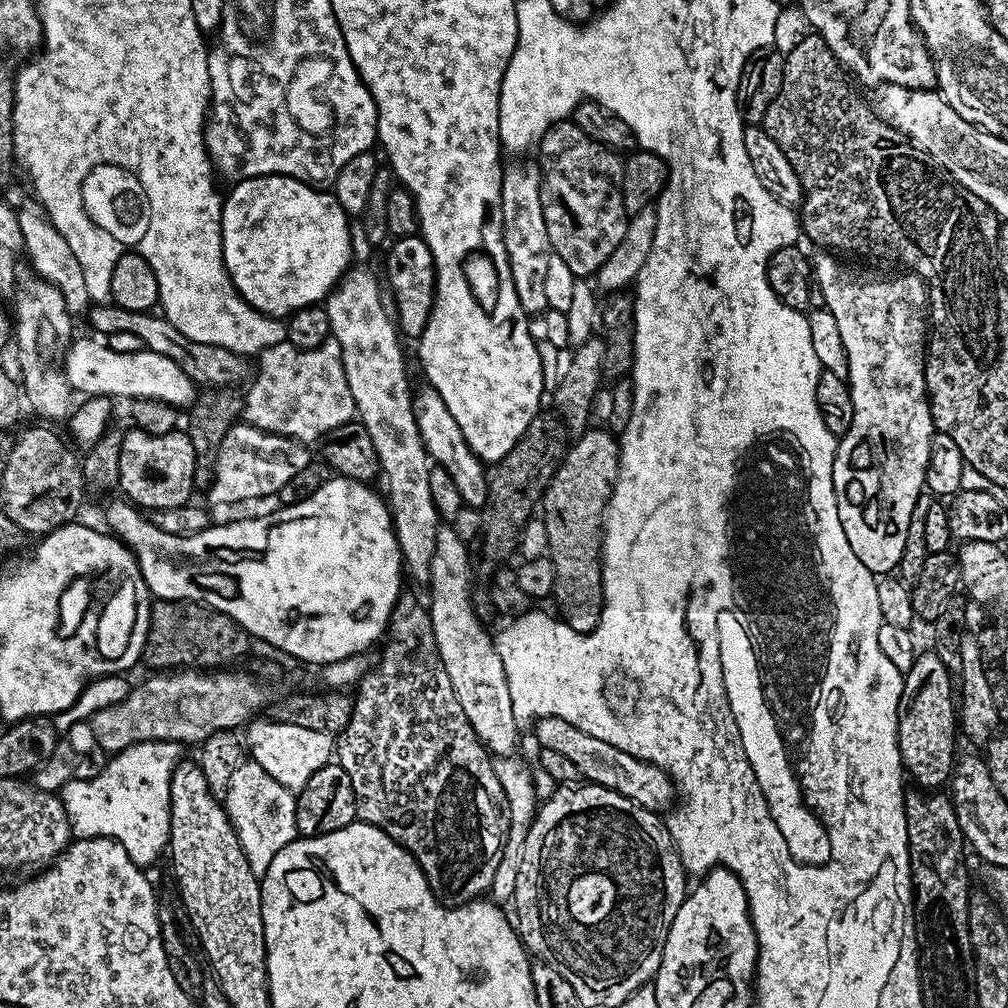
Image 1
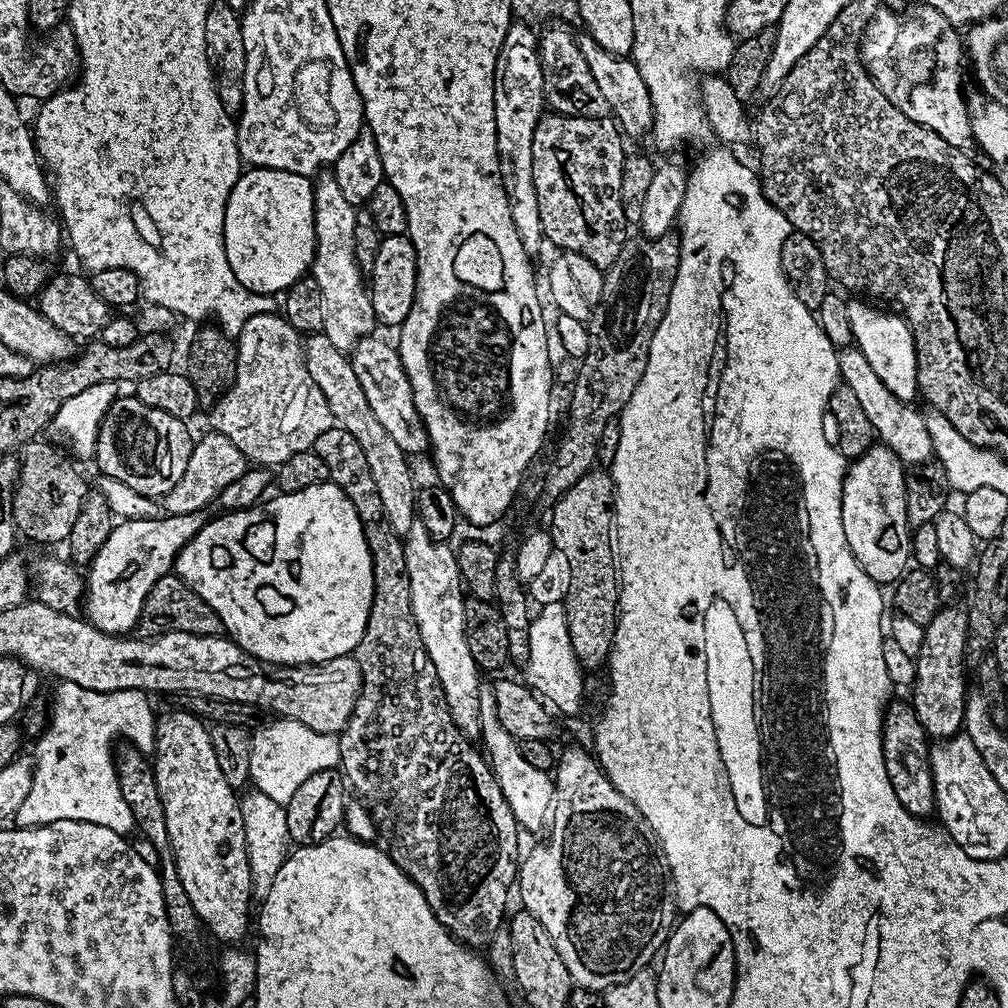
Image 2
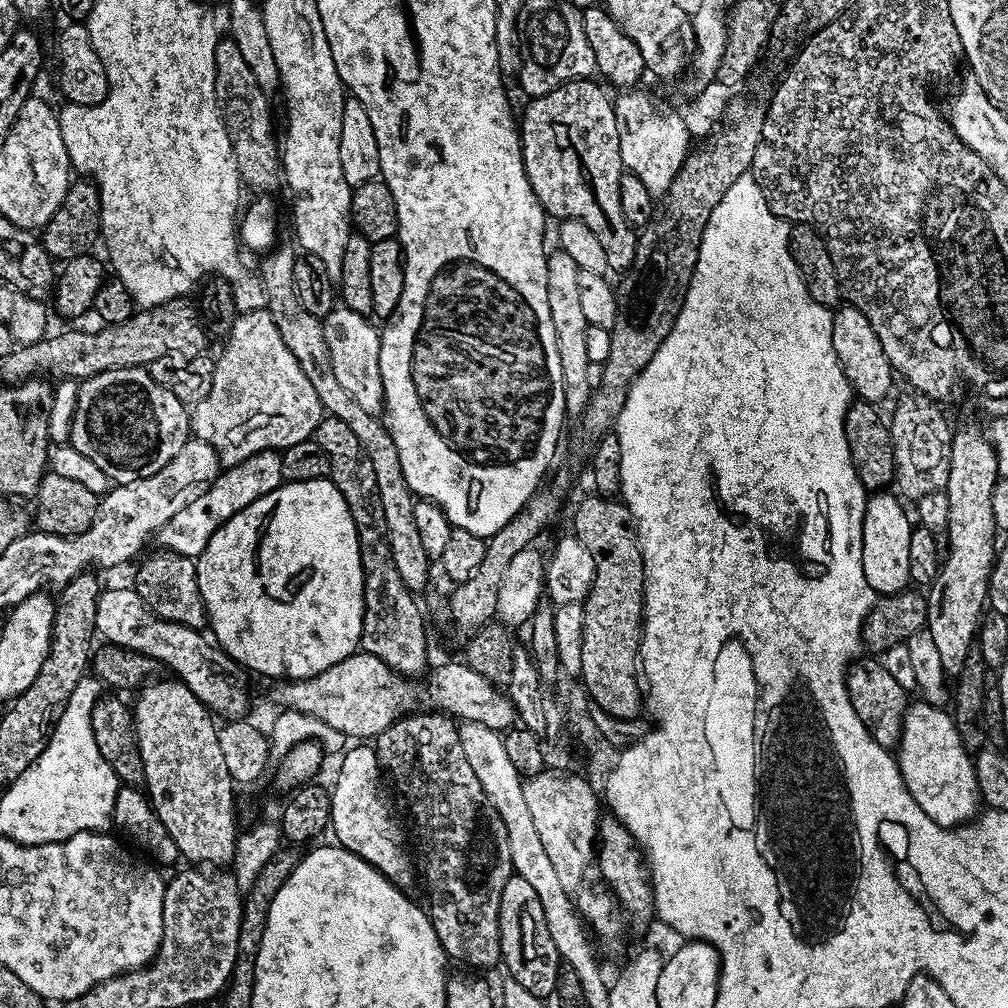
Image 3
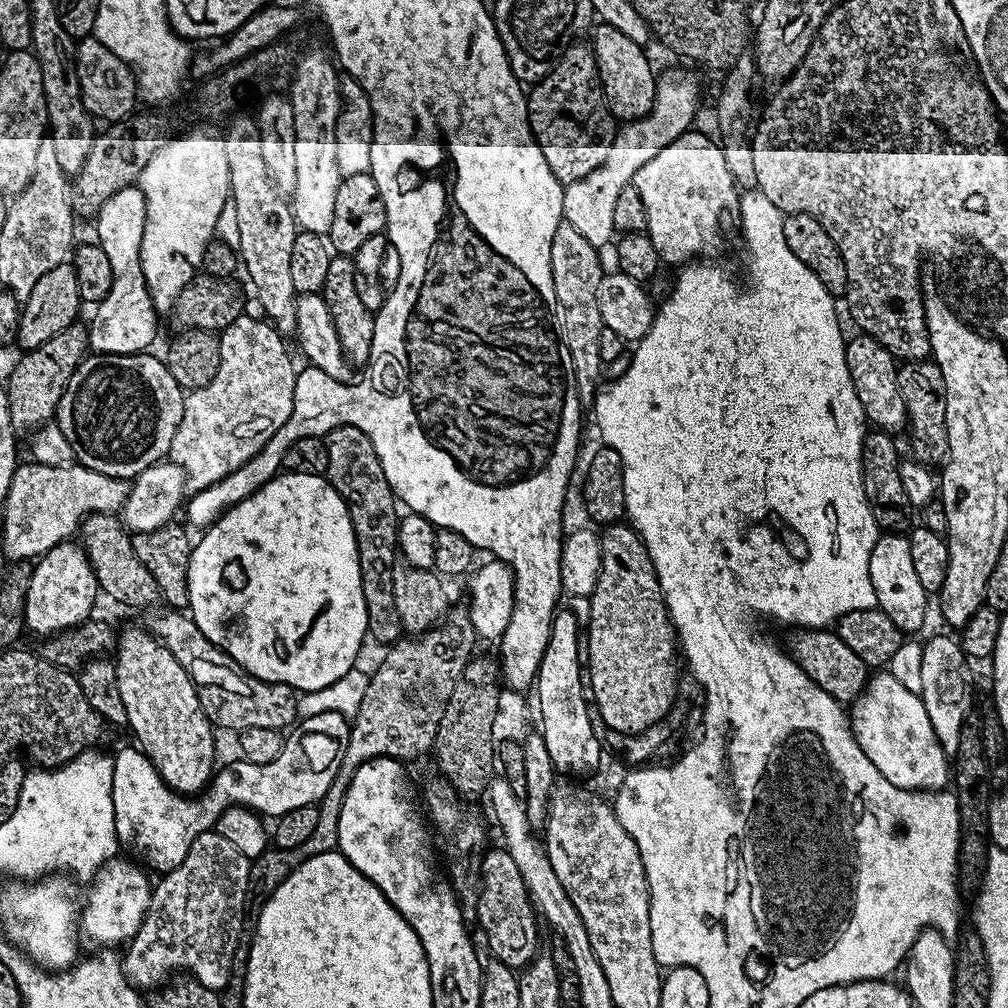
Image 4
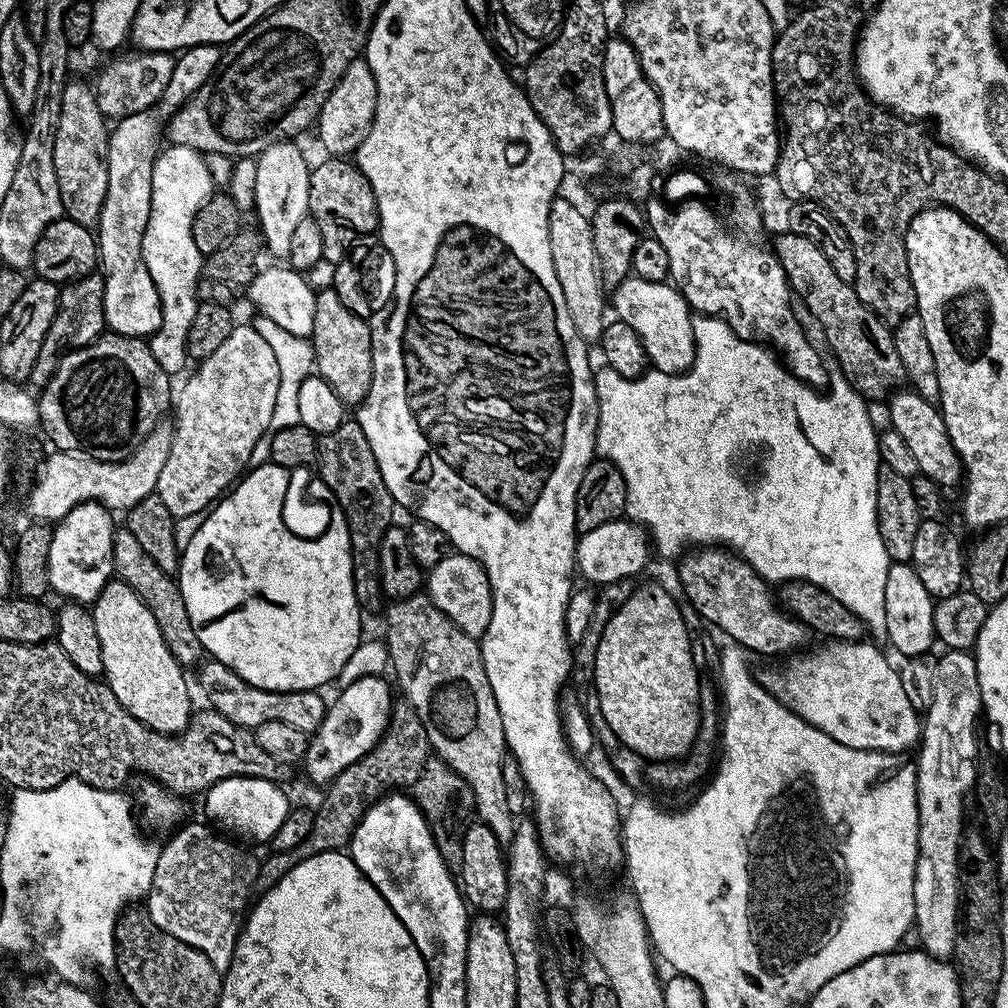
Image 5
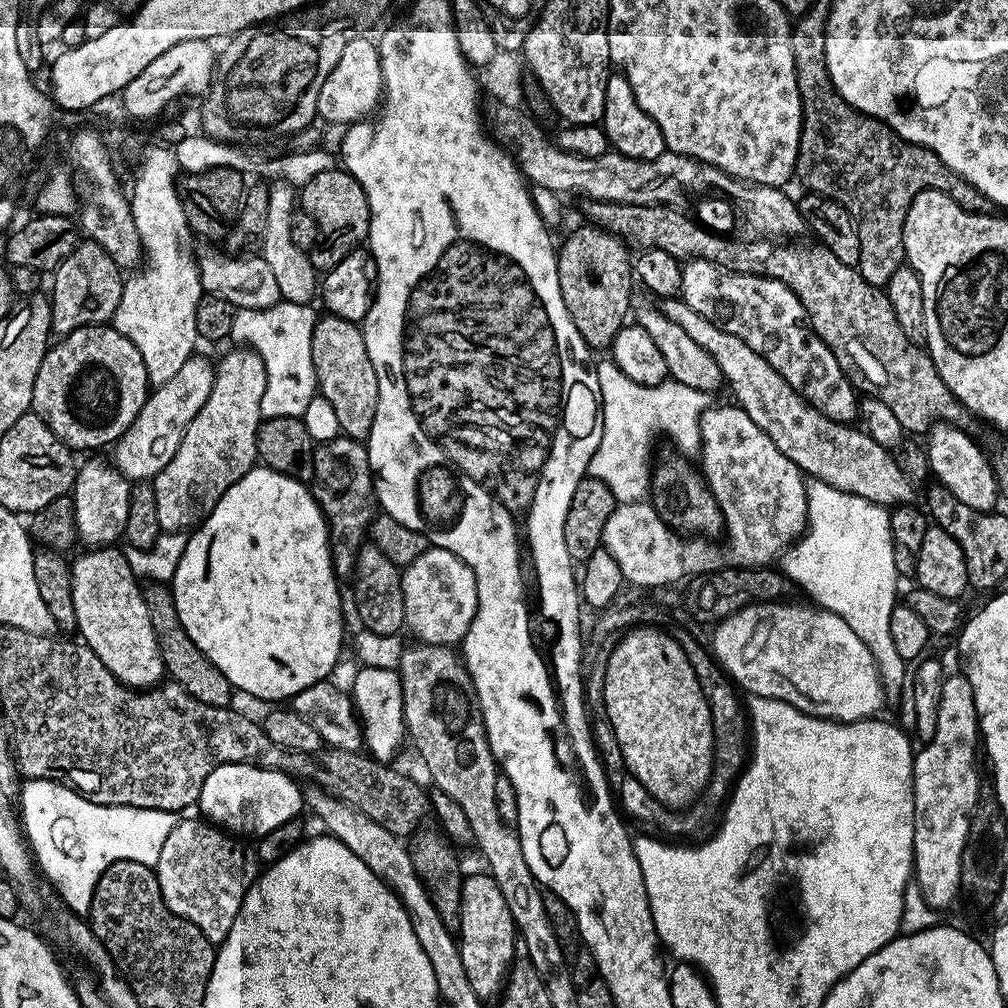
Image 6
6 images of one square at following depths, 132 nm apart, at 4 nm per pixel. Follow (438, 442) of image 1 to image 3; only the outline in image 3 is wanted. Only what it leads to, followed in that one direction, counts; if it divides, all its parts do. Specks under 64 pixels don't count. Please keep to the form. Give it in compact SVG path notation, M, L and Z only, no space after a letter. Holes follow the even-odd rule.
M345 306L333 308L329 316L323 317L322 323L326 346L330 350L330 362L334 366L338 383L357 400L358 406L362 406L366 414L379 417L384 411L384 387L380 369L381 329L369 317Z

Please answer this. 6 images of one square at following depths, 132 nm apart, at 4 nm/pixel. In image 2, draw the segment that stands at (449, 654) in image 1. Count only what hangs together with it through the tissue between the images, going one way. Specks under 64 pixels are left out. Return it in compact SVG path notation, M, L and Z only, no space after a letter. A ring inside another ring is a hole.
M491 690L481 691L480 694L479 739L484 740L483 747L486 749L486 759L492 773L496 775L498 786L514 814L517 825L524 830L540 827L543 829L546 817L551 813L554 803L553 777L542 770L534 770L534 766L530 766L530 762L526 762L521 745L498 722L494 694ZM486 747L488 747L488 752Z

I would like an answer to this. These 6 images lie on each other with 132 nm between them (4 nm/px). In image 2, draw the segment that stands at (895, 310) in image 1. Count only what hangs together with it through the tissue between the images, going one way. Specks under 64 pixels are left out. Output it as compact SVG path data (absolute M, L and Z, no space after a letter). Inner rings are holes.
M872 302L849 303L850 326L855 347L870 362L874 374L882 378L886 390L890 390L900 400L915 401L918 396L916 386L916 343L910 326L904 317L892 310L885 310ZM879 442L873 443L872 447L866 450L866 454L855 457L847 465L846 475L844 477L844 485L842 486L842 530L846 530L846 542L850 542L850 550L854 554L854 558L862 566L862 570L866 570L866 574L871 580L876 581L881 586L895 585L896 581L909 571L910 561L912 560L912 533L908 526L906 518L906 465L894 454L894 450L890 450L886 445Z

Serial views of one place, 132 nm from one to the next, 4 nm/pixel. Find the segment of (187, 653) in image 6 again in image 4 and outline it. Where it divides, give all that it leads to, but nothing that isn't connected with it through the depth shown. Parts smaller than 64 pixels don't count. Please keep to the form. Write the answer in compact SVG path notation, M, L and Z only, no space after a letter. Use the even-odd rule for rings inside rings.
M93 512L91 516L84 517L78 529L78 540L88 553L88 561L92 564L99 591L103 595L105 592L110 599L117 600L128 608L148 608L151 604L161 603L158 582L154 582L150 570L146 570L146 566L138 562L138 554L134 554L132 536L119 515Z

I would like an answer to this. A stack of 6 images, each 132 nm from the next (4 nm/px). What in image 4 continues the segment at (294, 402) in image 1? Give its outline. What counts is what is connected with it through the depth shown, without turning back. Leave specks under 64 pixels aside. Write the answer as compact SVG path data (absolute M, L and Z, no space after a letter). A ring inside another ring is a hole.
M251 314L239 316L229 328L219 333L220 361L214 382L193 388L184 397L184 413L174 434L170 460L184 472L189 493L206 490L238 470L238 466L245 464L275 434L278 426L290 418L290 410L294 406L297 369L292 368L288 348L284 345L285 337L267 319L259 319L255 320Z

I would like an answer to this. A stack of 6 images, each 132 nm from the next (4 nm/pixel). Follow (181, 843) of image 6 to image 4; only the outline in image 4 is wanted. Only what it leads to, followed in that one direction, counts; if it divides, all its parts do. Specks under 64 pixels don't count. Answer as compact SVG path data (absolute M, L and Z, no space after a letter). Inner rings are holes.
M209 830L194 840L182 866L159 877L160 885L157 883L152 889L152 901L148 904L140 929L127 945L128 953L123 953L122 956L124 977L133 988L159 989L169 977L176 974L171 972L181 968L184 971L181 973L189 974L193 979L202 982L207 989L223 991L232 976L233 960L242 928L242 914L248 900L251 861L251 857L236 850L222 835Z

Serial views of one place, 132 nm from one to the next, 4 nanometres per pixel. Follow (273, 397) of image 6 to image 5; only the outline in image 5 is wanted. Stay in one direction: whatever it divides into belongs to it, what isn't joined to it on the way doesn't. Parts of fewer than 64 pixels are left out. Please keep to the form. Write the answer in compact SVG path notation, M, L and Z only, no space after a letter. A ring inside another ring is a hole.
M257 315L255 319L252 322L253 328L269 343L270 350L273 351L274 358L277 359L279 386L278 398L275 399L274 413L270 418L270 426L264 432L262 438L258 440L257 445L254 446L254 453L250 454L248 465L251 469L271 461L270 449L273 446L274 434L280 430L288 429L290 426L300 424L301 414L298 411L298 392L301 390L302 383L309 379L310 375L308 374L310 372L312 374L315 367L314 350L311 341L307 337L290 334L288 330L283 330L282 326L278 326L276 322L272 322L265 316Z

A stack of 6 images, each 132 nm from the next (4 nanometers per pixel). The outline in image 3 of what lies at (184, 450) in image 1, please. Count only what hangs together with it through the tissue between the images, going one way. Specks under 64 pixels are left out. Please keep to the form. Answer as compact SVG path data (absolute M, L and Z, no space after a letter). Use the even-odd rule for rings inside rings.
M147 367L115 368L114 370L106 370L102 374L94 374L89 380L79 381L77 406L73 414L70 443L73 448L78 450L78 454L86 454L86 458L90 458L90 462L96 463L98 470L102 470L107 474L109 481L116 484L129 484L135 480L150 478L150 474L158 474L158 470L162 470L162 466L166 466L166 462L170 462L170 458L174 458L174 454L178 454L178 450L182 450L182 446L188 439L190 439L189 409L178 398L174 398L174 394L170 394L170 390L166 390L166 386L154 382L154 378L148 373Z

